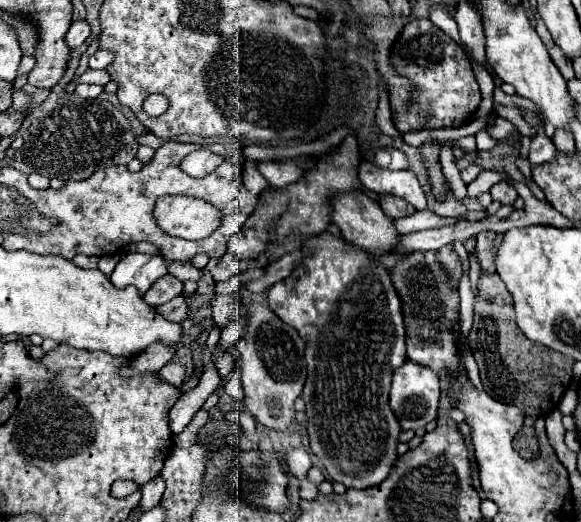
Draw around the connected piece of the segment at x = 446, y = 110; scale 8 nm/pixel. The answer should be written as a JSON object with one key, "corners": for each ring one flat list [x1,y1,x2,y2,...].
{"corners":[[426,18,412,20,408,26,404,26,392,48,390,62,400,76,406,76,412,84,416,84,416,88,420,88,422,94,416,106,432,110,432,118,428,120,426,128,454,128,470,122,470,116,480,104,480,88,464,50,438,26]]}

